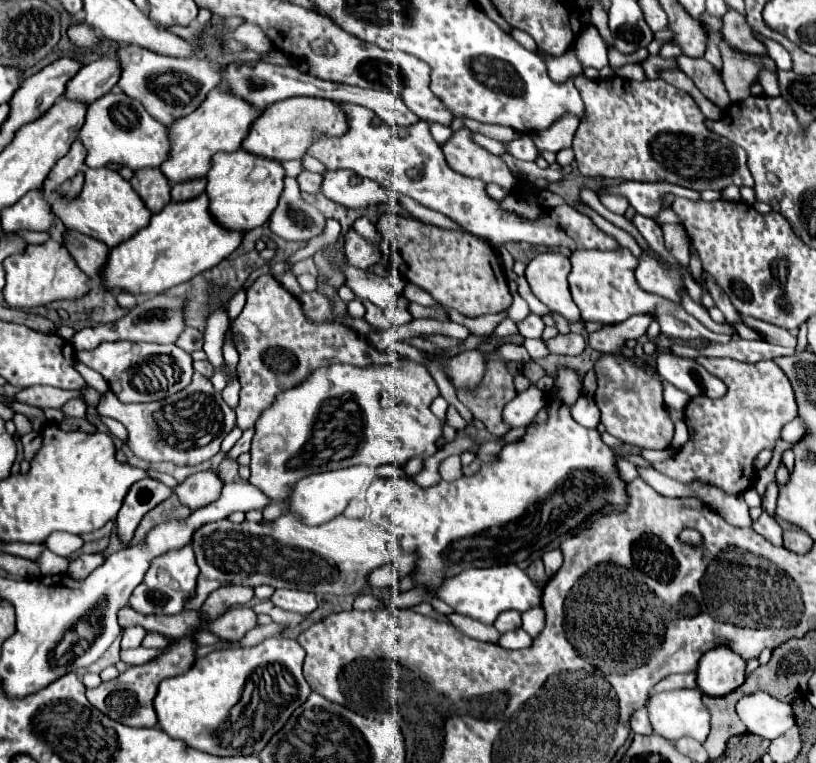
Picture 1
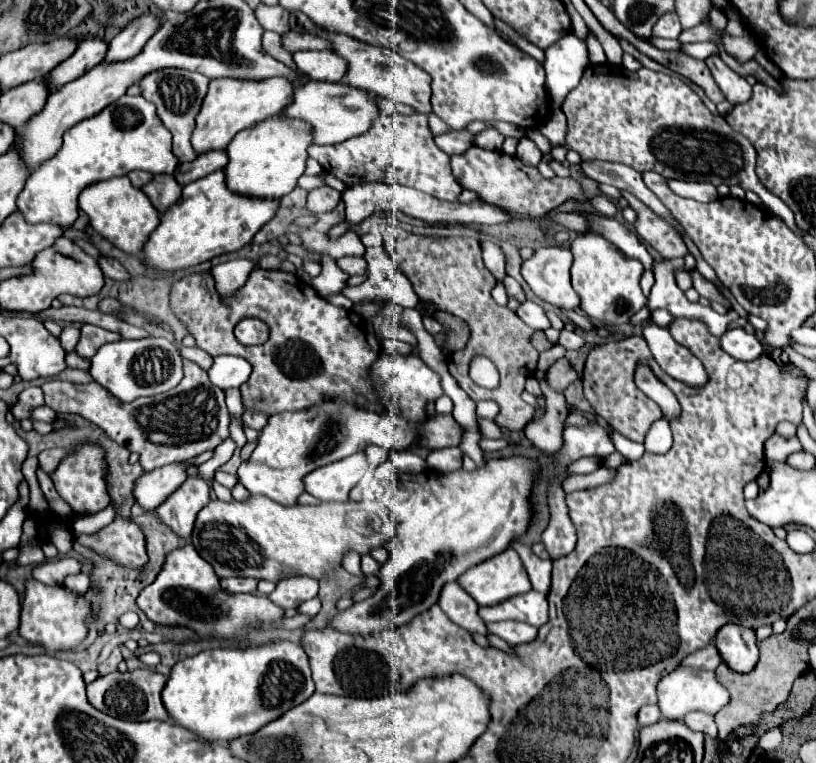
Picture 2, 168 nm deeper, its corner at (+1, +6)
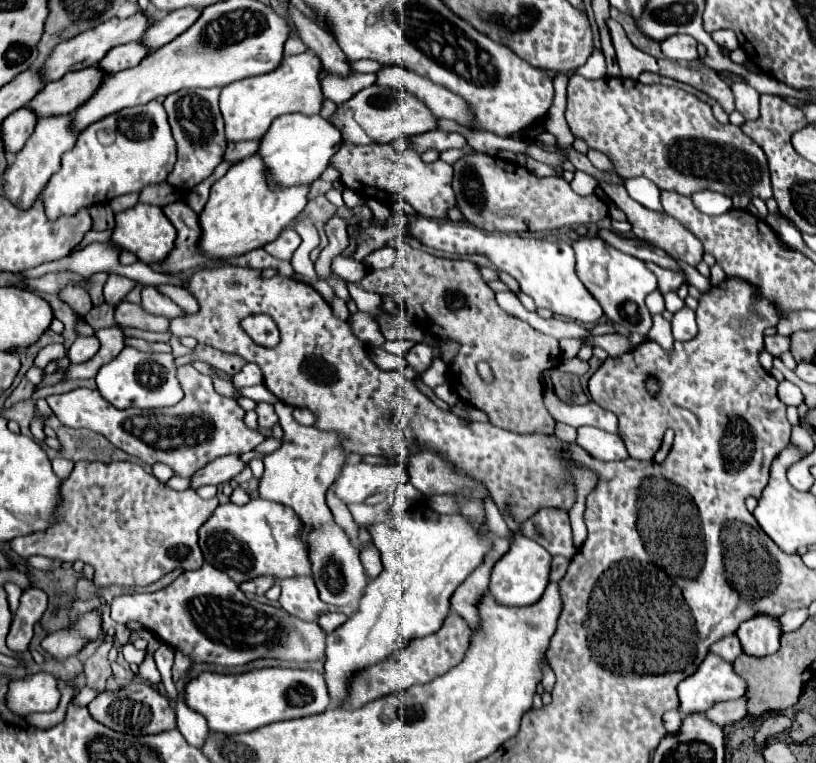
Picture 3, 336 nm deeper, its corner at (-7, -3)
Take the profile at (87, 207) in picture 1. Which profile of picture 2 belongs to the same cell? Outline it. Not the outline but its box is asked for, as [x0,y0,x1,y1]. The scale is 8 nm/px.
[80,177,160,255]

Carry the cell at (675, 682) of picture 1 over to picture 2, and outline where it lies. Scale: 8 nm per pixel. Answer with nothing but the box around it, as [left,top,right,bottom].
[682,641,722,671]

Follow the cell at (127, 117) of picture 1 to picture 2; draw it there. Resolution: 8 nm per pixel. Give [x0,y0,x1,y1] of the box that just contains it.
[18,95,178,227]

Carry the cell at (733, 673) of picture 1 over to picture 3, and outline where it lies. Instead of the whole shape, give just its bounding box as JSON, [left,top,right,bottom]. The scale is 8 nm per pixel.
[736,616,780,658]

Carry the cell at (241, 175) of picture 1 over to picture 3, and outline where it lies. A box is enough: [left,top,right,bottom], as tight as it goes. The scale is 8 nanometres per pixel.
[258,114,342,188]

